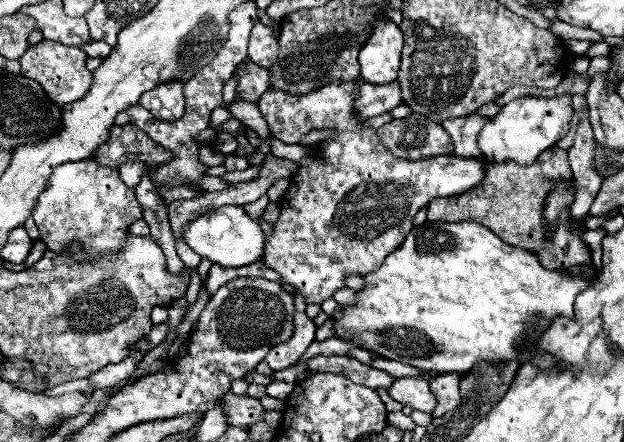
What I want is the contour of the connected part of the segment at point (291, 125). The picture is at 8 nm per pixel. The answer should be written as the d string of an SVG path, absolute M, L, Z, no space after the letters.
M356 81L352 83L330 83L304 97L294 97L282 91L266 91L258 107L266 117L272 137L287 144L297 144L305 132L310 130L336 131L334 139L326 139L322 149L314 157L310 167L300 167L292 177L288 191L284 193L280 207L280 219L274 223L274 233L264 245L264 263L278 271L284 283L290 283L306 297L308 303L322 303L330 299L334 291L344 287L348 273L368 273L398 249L412 229L412 219L418 209L426 207L436 197L450 197L464 193L478 185L484 177L484 161L464 159L456 155L438 155L422 161L402 161L388 155L388 149L380 143L380 137L372 129L362 129L362 121L354 113Z

